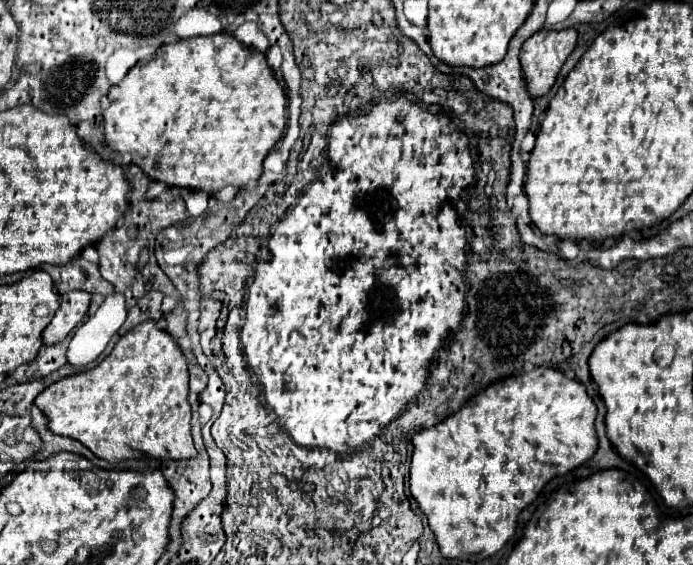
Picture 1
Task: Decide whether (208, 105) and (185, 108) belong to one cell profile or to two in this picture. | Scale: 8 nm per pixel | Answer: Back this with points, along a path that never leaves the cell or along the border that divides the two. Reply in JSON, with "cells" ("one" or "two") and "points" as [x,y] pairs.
{"cells":"one","points":[[193,99]]}

